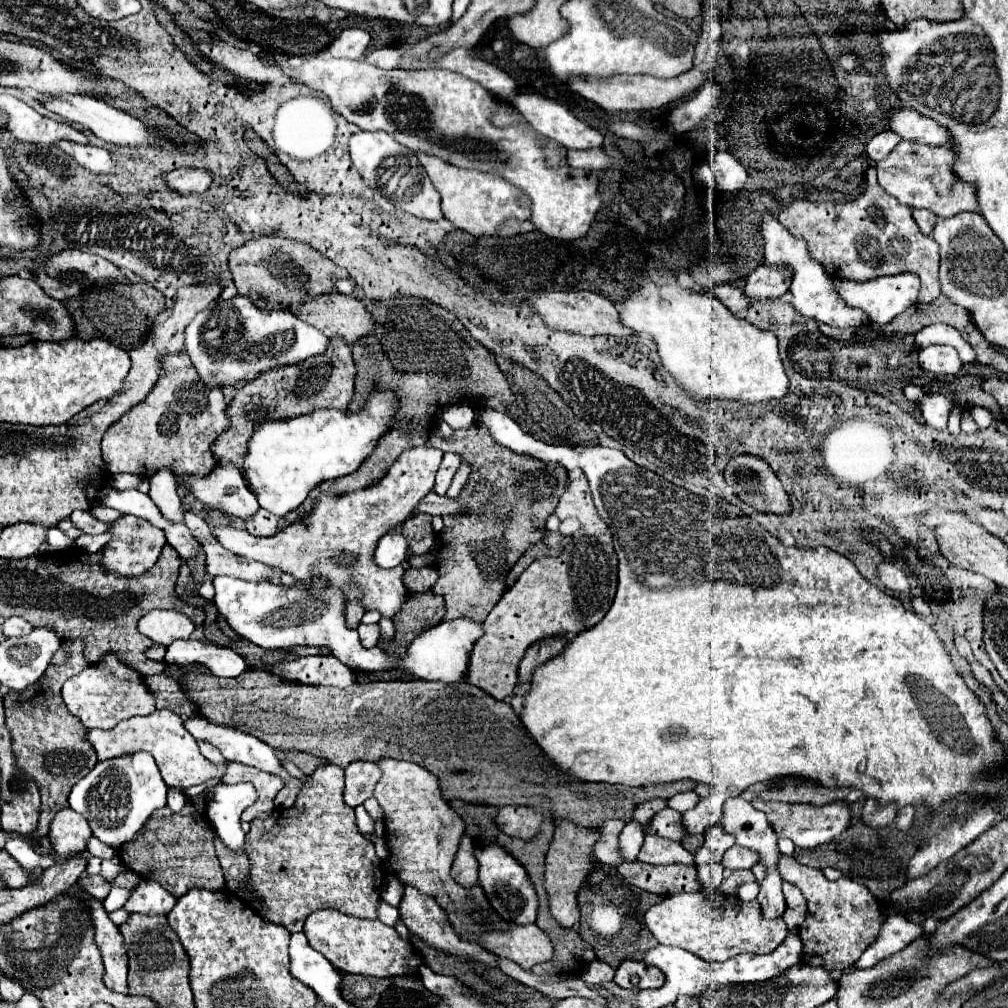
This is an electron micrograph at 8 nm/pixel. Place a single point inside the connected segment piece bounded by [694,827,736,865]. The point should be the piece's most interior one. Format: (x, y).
(717, 841)

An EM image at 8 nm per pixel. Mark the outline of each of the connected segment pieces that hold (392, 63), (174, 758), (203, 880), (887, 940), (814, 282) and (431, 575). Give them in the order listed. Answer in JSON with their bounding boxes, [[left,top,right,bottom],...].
[[366,47,400,69],[86,709,226,789],[120,803,224,899],[844,915,924,971],[762,215,870,327],[404,567,438,593]]

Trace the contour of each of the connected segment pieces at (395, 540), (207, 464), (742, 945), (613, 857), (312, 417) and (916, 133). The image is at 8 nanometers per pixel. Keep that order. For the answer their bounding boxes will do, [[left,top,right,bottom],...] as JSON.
[[374,531,408,567],[102,353,228,479],[644,893,788,961],[592,819,626,865],[244,391,398,518],[890,109,952,147]]

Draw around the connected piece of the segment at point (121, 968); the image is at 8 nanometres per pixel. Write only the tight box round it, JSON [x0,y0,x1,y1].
[92,903,128,993]

